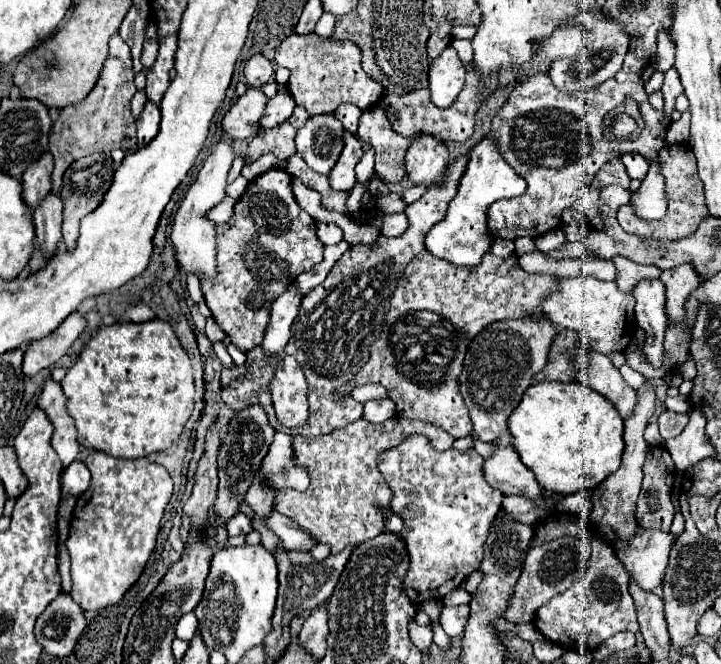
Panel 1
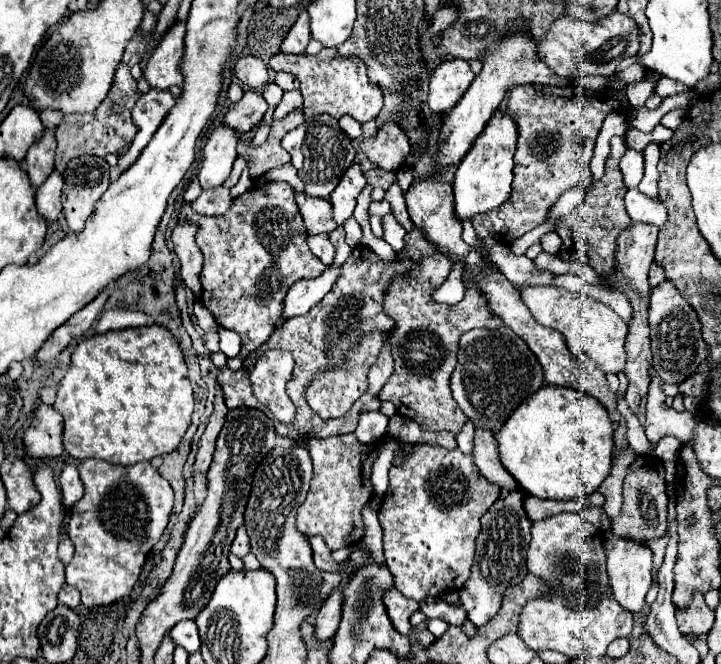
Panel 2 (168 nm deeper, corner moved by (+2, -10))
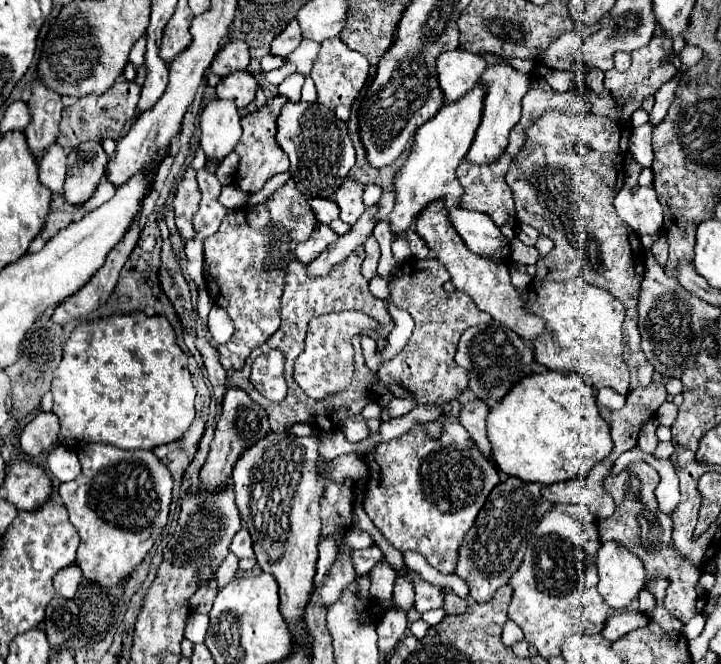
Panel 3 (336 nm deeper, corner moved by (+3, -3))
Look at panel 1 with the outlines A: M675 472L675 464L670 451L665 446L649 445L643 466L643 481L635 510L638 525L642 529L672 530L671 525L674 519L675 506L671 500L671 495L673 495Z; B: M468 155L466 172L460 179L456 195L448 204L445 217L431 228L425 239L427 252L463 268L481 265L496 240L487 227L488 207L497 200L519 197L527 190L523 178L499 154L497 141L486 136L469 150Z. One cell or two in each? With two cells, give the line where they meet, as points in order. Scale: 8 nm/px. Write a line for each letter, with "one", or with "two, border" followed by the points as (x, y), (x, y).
A: one
B: one

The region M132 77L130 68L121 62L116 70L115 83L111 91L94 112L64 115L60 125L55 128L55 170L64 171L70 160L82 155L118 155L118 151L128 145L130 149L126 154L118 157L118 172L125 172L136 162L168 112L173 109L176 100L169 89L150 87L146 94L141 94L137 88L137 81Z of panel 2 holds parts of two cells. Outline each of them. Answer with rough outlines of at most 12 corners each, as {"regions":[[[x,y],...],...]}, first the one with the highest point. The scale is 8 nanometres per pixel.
{"regions":[[[121,62],[92,113],[64,115],[55,128],[55,170],[82,155],[131,145],[141,93]],[[150,87],[132,110],[137,130],[118,172],[136,162],[175,101],[169,89]]]}

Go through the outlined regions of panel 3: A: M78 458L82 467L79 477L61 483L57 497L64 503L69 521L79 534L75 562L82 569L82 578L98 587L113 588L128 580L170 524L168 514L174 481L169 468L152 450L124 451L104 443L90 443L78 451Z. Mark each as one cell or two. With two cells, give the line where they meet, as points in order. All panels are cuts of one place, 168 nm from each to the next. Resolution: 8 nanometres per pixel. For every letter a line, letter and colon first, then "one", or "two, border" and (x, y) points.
A: one

